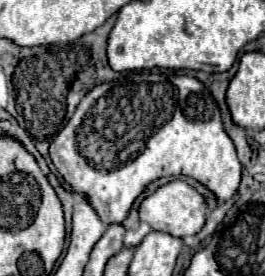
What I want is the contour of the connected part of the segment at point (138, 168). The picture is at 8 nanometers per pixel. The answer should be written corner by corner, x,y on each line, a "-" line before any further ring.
159,68
131,72
123,78
97,84
79,102
75,114
51,142
49,150
57,172
73,190
89,196
89,202
105,224
121,224
127,212
131,212
135,198
163,176
191,176
223,202
237,192
241,182
241,162
233,140
223,128
223,114
211,92
193,76
169,74

